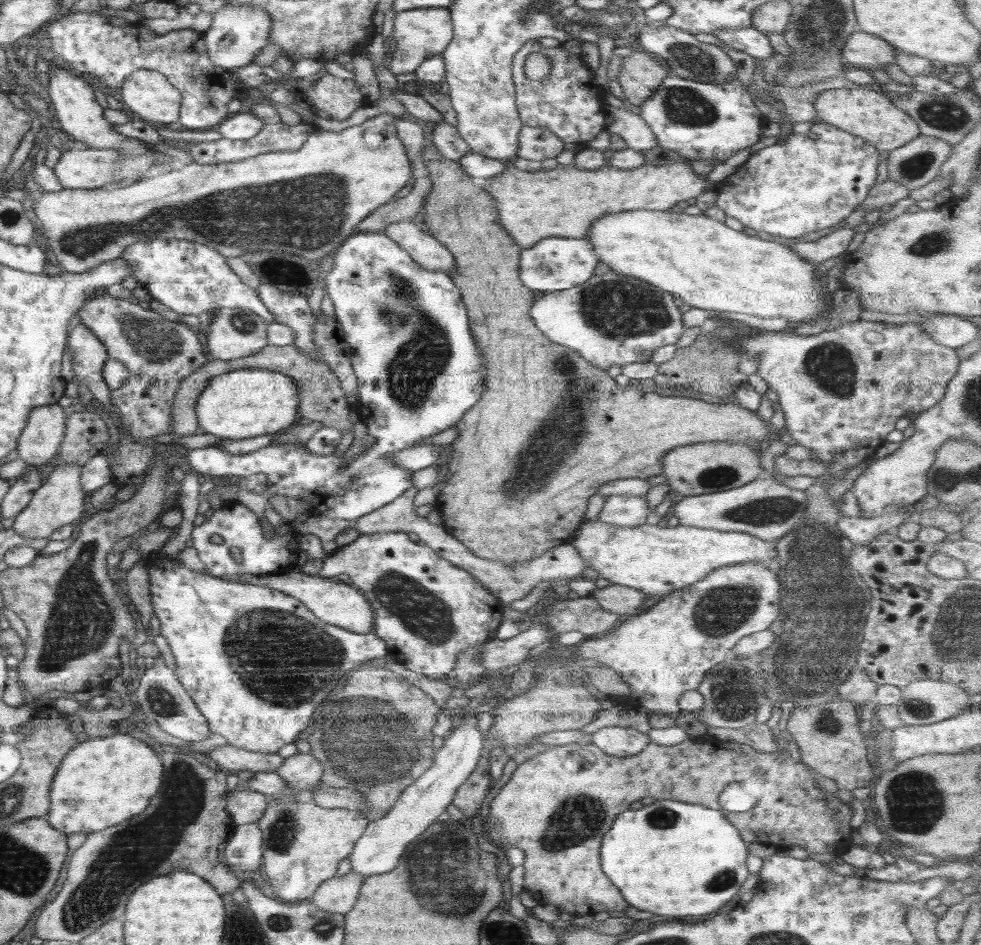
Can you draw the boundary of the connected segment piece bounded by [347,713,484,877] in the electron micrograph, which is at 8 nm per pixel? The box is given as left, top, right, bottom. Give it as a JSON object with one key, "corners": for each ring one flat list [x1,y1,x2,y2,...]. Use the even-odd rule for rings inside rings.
{"corners":[[471,713,462,718,462,724,454,726,445,737,444,746,437,752,433,764,416,782,404,788,382,819,370,821,362,836,356,841,350,858,350,870,358,876,374,876,394,870,406,847,412,840,427,832,448,804,452,803,458,787,474,772,481,758,484,736,478,731,477,716]]}

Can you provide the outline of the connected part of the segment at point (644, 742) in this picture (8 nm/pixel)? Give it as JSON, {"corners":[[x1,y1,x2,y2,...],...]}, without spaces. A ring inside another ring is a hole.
{"corners":[[612,726,591,734,590,742,609,756,625,758,642,752,648,746,649,736,634,728]]}

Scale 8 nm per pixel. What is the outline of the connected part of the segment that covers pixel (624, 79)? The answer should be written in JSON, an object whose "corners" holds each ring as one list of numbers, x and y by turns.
{"corners":[[634,51,622,58,620,72,616,78,626,99,640,106,648,100,656,88,670,74,667,66,645,51]]}

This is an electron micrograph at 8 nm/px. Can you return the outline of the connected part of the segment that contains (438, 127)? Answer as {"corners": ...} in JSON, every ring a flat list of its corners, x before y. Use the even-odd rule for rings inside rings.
{"corners":[[438,121,431,129,431,142,444,158,448,160,460,160,470,148,468,143,460,136,455,126]]}

